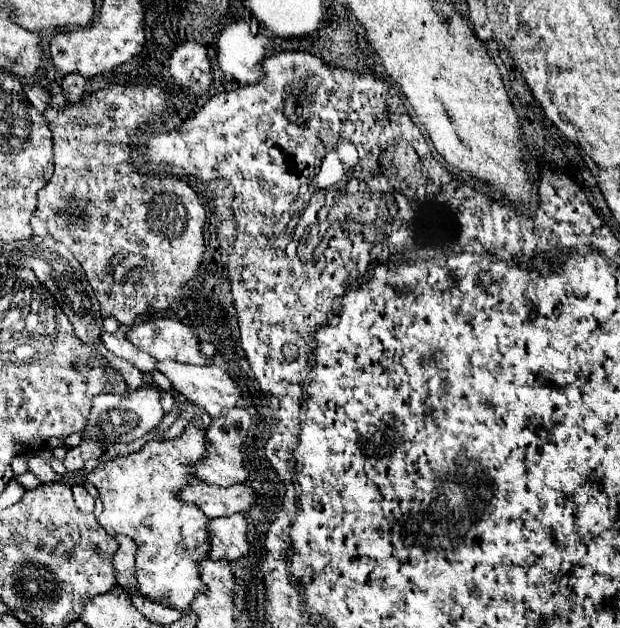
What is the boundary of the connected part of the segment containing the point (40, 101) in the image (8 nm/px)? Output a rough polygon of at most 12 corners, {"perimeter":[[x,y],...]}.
{"perimeter":[[24,85],[28,101],[44,113],[50,107],[50,91],[40,85]]}

